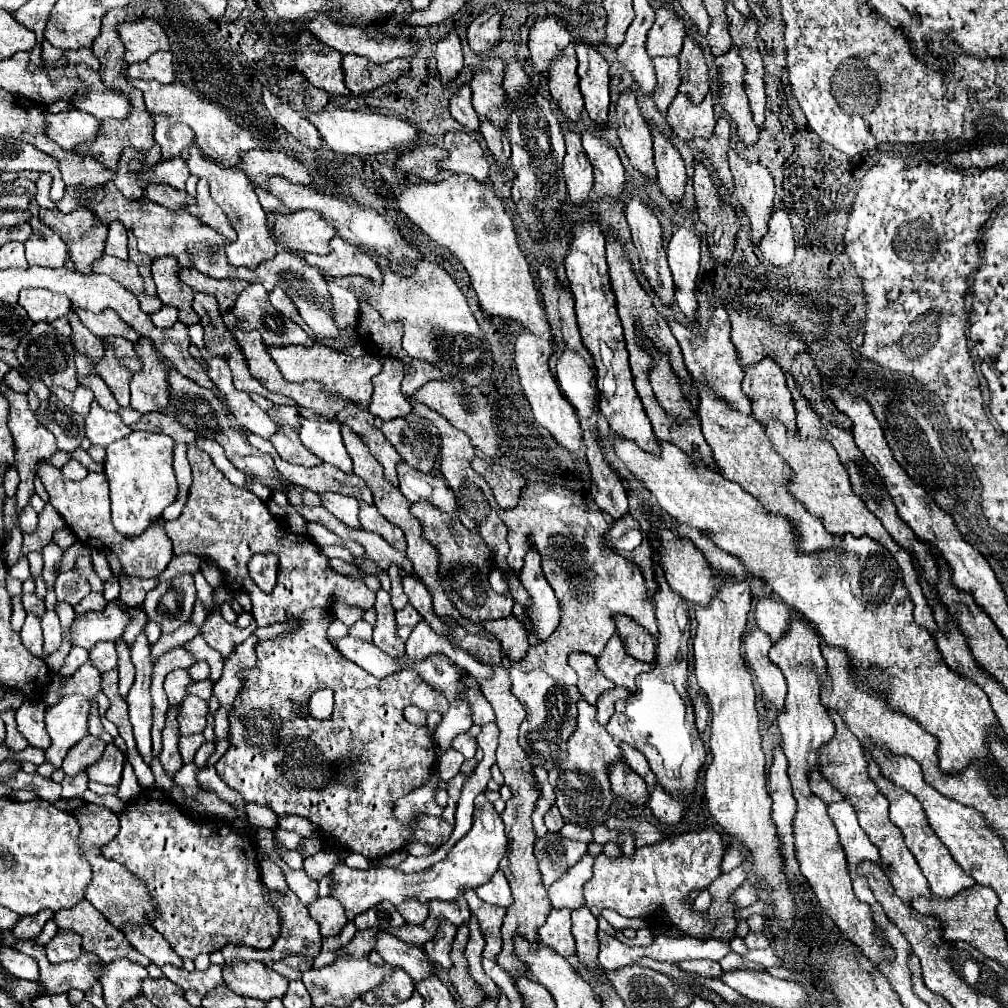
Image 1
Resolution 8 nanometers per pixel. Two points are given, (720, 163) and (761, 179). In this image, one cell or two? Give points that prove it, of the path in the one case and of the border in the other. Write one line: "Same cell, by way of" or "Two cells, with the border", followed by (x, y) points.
Two cells, with the border (731, 149), (728, 153), (728, 159), (731, 167), (731, 172), (733, 175), (734, 193)

